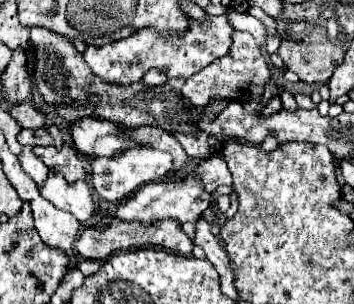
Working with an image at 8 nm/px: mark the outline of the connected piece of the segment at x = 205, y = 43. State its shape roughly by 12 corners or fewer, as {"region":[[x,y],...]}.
{"region":[[227,16],[187,18],[183,36],[139,28],[89,44],[85,64],[133,84],[151,68],[189,78],[225,56]]}

